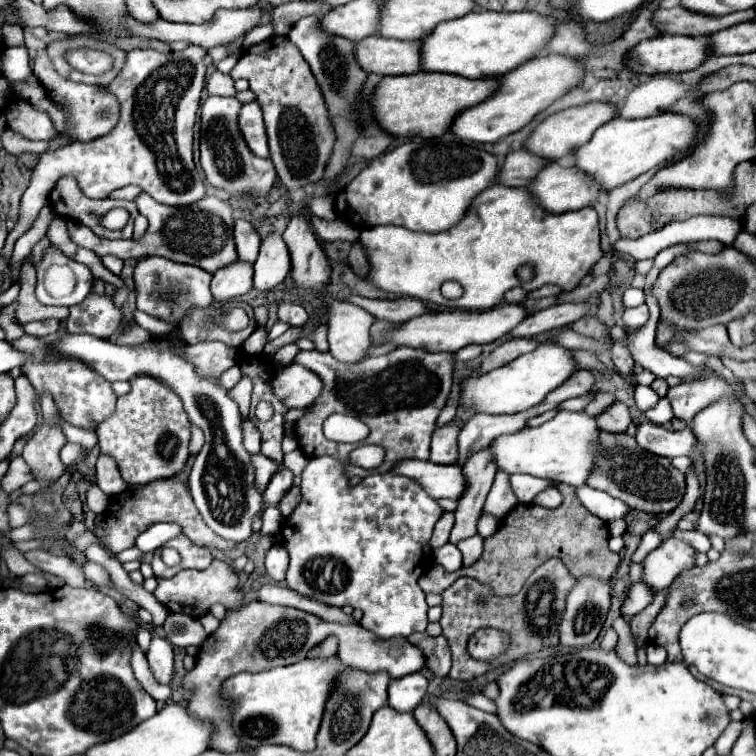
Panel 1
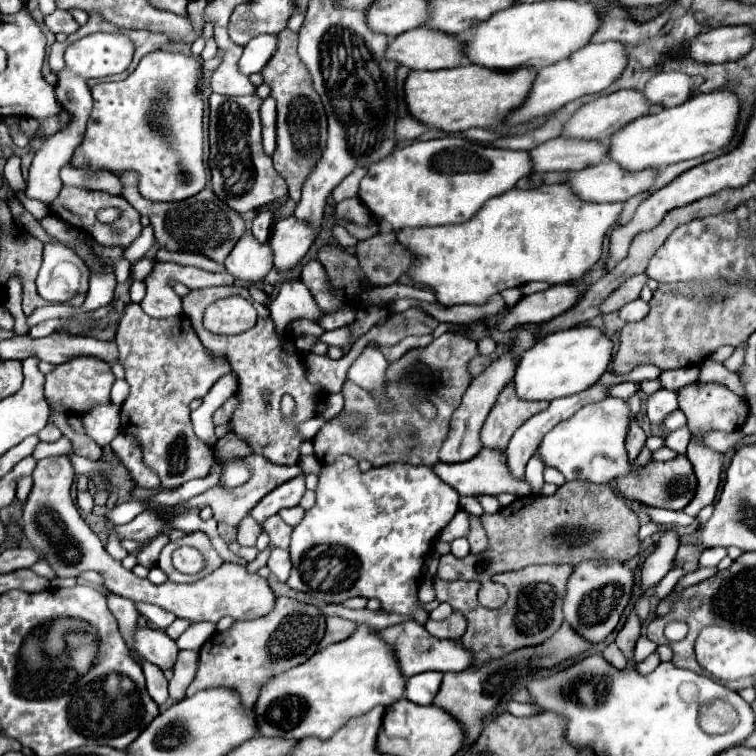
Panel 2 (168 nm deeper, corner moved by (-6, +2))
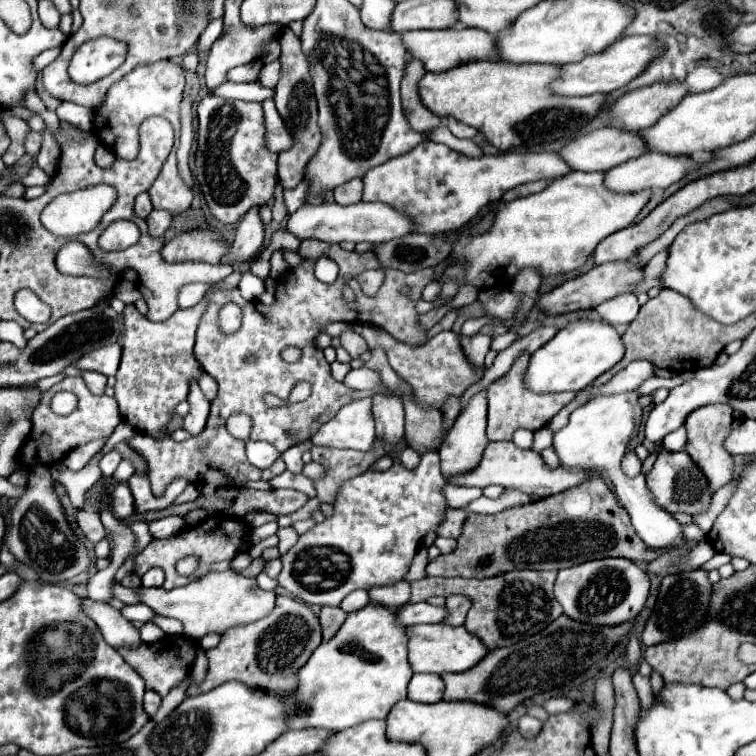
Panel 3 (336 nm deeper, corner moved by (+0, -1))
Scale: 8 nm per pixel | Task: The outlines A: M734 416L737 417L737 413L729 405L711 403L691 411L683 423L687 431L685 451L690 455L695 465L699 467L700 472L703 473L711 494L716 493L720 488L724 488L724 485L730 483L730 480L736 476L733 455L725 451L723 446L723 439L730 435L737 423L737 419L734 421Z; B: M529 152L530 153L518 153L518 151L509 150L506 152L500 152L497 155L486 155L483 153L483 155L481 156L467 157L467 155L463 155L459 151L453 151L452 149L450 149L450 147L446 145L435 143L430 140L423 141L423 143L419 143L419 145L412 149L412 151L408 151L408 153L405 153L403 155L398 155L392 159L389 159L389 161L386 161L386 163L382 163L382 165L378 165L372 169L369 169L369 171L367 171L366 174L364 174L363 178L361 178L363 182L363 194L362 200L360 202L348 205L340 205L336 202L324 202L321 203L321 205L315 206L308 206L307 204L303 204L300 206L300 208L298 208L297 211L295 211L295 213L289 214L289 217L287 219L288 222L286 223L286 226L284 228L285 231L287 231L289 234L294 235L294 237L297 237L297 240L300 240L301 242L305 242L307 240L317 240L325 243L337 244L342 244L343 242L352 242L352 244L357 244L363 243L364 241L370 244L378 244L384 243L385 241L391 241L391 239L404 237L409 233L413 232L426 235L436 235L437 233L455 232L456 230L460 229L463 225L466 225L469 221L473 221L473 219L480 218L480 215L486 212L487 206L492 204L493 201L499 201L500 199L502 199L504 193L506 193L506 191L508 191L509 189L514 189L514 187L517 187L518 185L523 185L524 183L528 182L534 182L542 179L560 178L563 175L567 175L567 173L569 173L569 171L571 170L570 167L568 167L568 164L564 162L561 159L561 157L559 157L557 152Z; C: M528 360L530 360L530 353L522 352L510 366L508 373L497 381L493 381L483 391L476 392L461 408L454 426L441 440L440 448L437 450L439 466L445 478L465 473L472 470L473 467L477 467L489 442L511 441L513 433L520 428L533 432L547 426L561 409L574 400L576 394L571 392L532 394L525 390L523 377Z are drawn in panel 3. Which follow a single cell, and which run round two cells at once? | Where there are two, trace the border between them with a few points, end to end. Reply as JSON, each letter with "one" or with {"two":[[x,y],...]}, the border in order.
{"A":"one","B":{"two":[[362,200],[383,202],[391,206],[408,219],[412,224],[413,231]]},"C":{"two":[[487,388],[485,434],[489,441]]}}

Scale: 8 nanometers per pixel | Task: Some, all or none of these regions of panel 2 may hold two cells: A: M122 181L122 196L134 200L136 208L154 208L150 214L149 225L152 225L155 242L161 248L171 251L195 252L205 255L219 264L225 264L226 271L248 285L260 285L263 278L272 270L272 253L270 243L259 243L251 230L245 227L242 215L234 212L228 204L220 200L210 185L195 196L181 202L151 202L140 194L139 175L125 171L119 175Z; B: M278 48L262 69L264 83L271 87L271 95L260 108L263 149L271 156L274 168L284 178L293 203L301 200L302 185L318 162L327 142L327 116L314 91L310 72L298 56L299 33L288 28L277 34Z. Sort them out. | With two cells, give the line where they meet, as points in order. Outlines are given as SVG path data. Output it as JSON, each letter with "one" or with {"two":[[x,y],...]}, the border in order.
{"A":{"two":[[247,231],[233,245],[223,263]]},"B":{"two":[[272,95],[276,104],[276,146],[271,157]]}}

